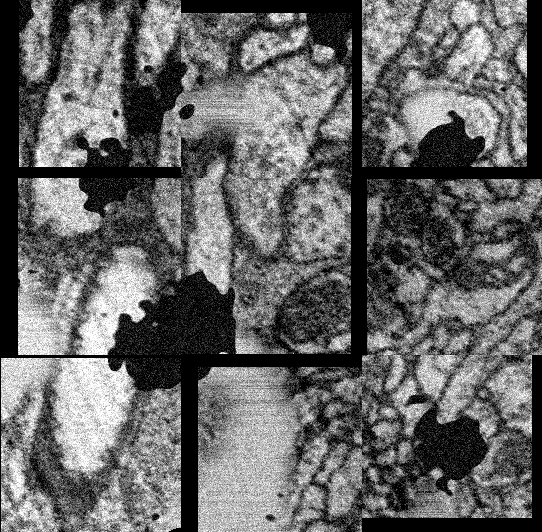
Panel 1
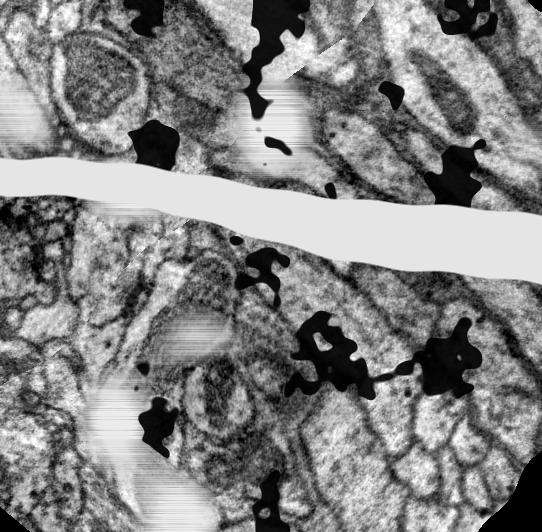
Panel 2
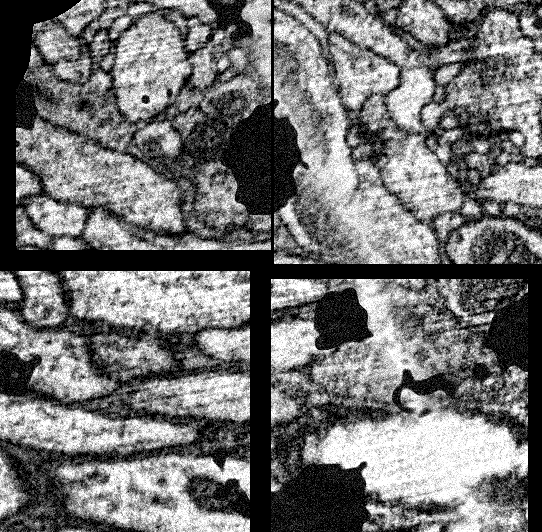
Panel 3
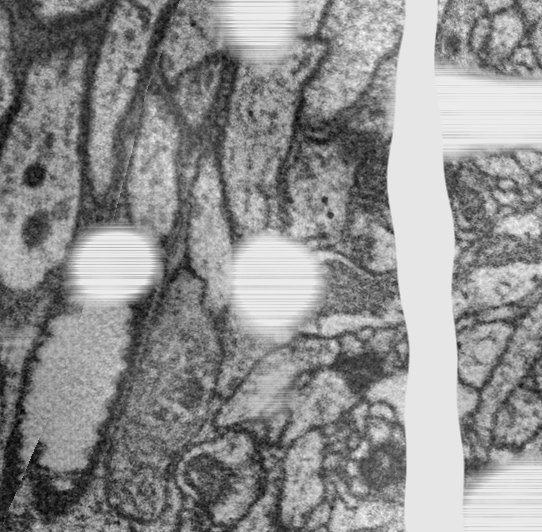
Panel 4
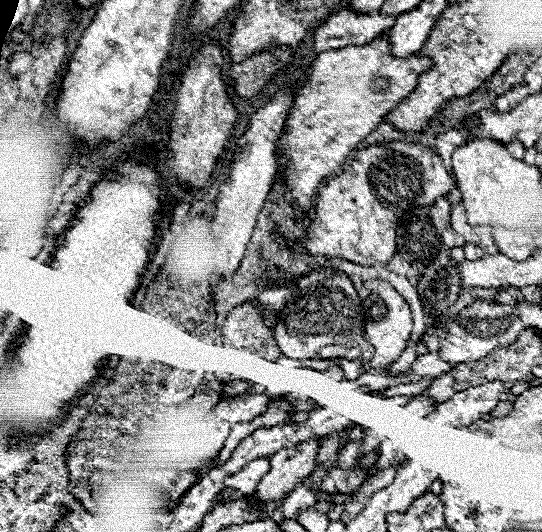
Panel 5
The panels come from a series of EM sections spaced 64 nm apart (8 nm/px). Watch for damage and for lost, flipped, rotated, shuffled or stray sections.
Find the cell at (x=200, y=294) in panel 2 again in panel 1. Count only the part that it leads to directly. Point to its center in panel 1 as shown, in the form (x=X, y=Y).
(x=327, y=316)

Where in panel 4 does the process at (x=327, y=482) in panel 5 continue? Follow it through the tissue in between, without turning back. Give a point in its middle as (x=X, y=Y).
(x=378, y=432)

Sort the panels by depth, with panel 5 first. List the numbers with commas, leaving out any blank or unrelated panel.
5, 1, 4, 3, 2

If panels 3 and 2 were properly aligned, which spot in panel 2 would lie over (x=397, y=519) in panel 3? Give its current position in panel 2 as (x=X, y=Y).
(x=322, y=9)

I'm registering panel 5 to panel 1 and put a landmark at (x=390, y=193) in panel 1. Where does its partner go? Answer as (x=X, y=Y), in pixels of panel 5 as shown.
(x=406, y=210)

